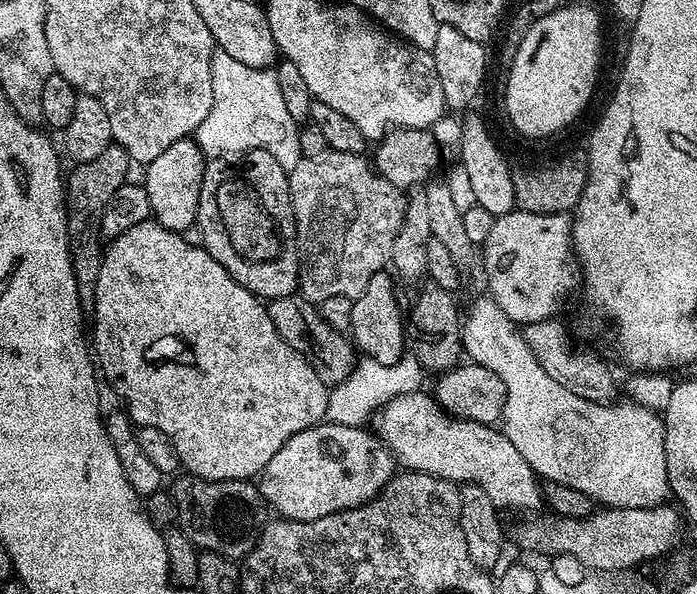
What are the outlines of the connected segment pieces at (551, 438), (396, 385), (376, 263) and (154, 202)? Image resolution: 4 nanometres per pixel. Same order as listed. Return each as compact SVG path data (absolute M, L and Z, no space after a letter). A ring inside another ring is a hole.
M481 294L469 306L468 312L466 308L466 315L462 320L462 348L471 363L480 364L486 370L494 372L496 377L503 382L504 393L506 394L506 402L504 403L504 411L502 413L503 434L506 438L510 438L510 442L514 442L518 454L522 454L522 458L526 458L526 462L530 462L530 466L535 470L537 477L543 478L548 482L565 484L566 487L573 487L576 490L580 490L583 494L588 494L597 505L609 508L653 508L655 504L665 503L669 499L670 489L668 486L668 475L666 474L664 421L655 411L633 402L625 402L626 404L620 404L621 402L595 404L586 398L578 398L578 394L570 394L570 390L566 390L566 386L558 386L558 382L554 382L554 378L550 378L550 374L546 374L546 370L542 370L538 358L534 356L534 350L526 342L523 331L521 331L510 317L502 314L498 302L494 302L492 297L487 294Z
M406 354L394 366L383 366L382 363L376 363L367 358L361 359L351 374L329 391L327 417L331 423L361 427L386 402L404 393L417 391L421 385L420 376L422 377L421 366L410 354Z
M326 151L317 156L305 156L298 162L298 166L294 166L288 172L288 185L290 186L290 198L292 199L292 213L294 214L294 222L296 223L296 253L300 255L300 282L298 292L305 300L309 300L311 304L319 306L326 298L334 298L335 296L345 296L351 300L357 300L362 294L362 290L366 290L366 282L370 282L370 278L374 274L385 271L389 267L392 259L392 247L394 246L394 238L398 234L398 230L404 221L404 206L406 196L399 188L395 188L390 182L386 182L386 178L382 178L380 173L376 171L371 163L364 161L363 155L355 156L354 154L342 154L341 152Z
M189 138L174 142L174 146L162 150L162 154L158 154L158 158L151 160L143 169L142 185L149 195L151 219L166 226L166 230L181 234L187 233L187 228L195 225L206 163L206 155L194 141Z

